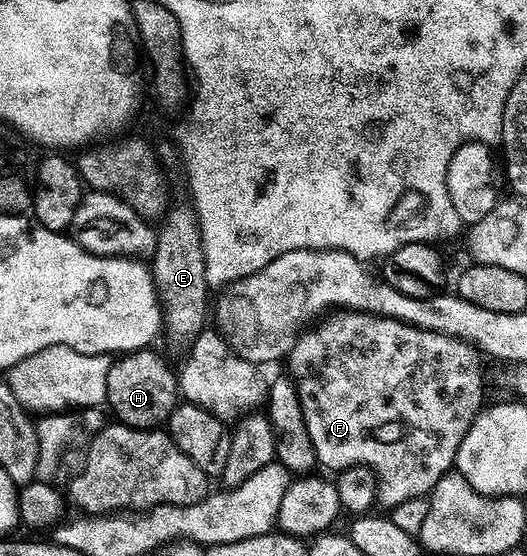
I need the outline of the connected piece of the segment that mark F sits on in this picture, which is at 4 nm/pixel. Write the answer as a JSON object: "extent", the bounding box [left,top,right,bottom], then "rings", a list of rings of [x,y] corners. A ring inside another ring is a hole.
{"extent":[286,310,484,510],"rings":[[[336,310],[321,322],[317,328],[301,331],[296,337],[286,357],[287,375],[296,386],[296,393],[302,406],[302,414],[306,418],[306,430],[310,430],[310,442],[314,442],[317,461],[321,465],[339,470],[355,464],[364,464],[376,476],[376,504],[384,510],[396,508],[402,502],[419,496],[427,497],[433,486],[442,479],[455,465],[458,446],[462,438],[466,438],[466,430],[476,421],[481,412],[484,400],[484,368],[480,365],[481,353],[476,345],[458,336],[447,336],[442,332],[431,332],[426,328],[416,328],[390,316],[372,316],[369,312],[357,310]]]}

